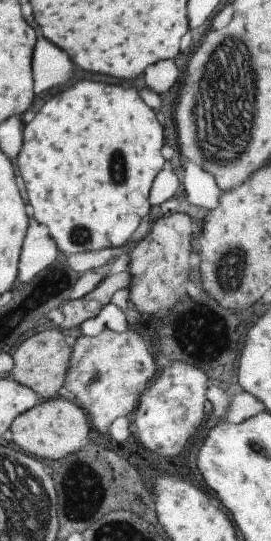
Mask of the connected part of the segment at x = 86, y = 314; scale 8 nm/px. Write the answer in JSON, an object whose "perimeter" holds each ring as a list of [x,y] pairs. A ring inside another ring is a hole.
{"perimeter":[[[127,270],[121,273],[109,273],[91,293],[85,297],[69,299],[61,305],[64,320],[61,329],[81,327],[82,323],[103,317],[106,308],[111,306],[111,297],[120,289],[129,289],[132,284],[132,273]]]}

